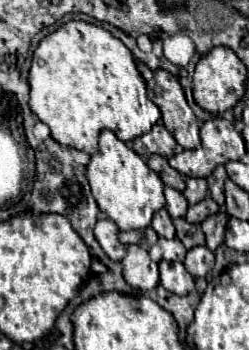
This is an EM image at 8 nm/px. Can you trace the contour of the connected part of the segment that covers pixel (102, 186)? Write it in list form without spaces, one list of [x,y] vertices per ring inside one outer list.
[[[110,130],[100,132],[100,148],[86,168],[86,177],[92,188],[92,196],[98,202],[98,208],[106,212],[106,216],[114,220],[120,230],[136,230],[150,226],[152,214],[156,212],[156,206],[150,202],[158,202],[158,208],[164,206],[162,194],[156,194],[158,188],[148,184],[148,178],[160,176]]]

